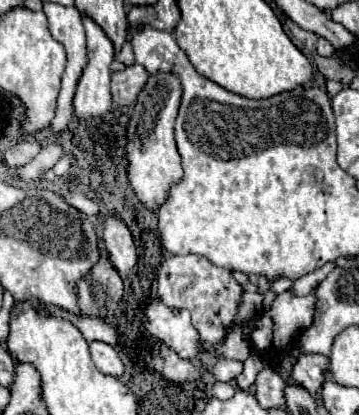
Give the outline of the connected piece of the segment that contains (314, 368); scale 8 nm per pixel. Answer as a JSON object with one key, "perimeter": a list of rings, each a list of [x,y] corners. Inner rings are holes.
{"perimeter":[[[302,353],[294,363],[292,377],[296,383],[300,383],[312,395],[316,395],[324,383],[326,367],[328,367],[328,357],[316,353]]]}

